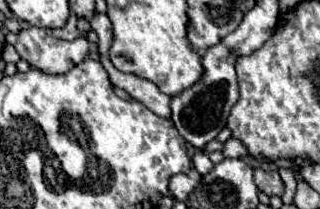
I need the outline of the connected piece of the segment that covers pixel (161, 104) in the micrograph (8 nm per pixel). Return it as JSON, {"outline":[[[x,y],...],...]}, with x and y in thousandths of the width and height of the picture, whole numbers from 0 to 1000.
{"outline":[[[319,273],[313,292],[319,292],[325,330],[338,340],[350,407],[363,407],[363,416],[388,426],[394,445],[406,445],[425,483],[450,493],[450,502],[456,502],[469,531],[481,531],[494,560],[506,560],[506,569],[531,569],[531,560],[538,560],[531,464],[525,464],[525,455],[506,455],[506,435],[494,435],[494,416],[481,416],[481,397],[456,397],[456,378],[431,378],[425,359],[375,349],[375,340],[338,292],[338,273]]]}

